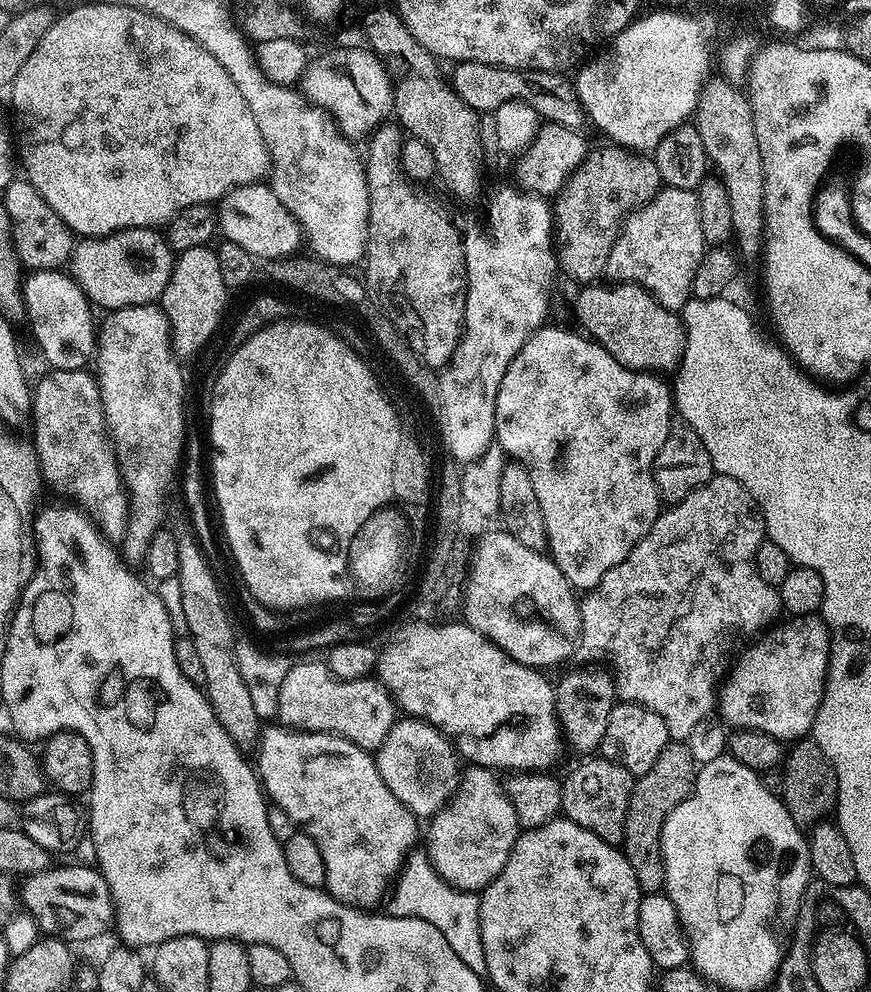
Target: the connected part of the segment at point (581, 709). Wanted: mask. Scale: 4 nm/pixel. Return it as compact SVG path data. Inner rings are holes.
M576 668L554 684L556 716L560 719L567 743L569 740L578 751L584 752L580 754L592 754L599 749L606 734L606 722L610 722L610 710L618 703L613 673L604 668Z

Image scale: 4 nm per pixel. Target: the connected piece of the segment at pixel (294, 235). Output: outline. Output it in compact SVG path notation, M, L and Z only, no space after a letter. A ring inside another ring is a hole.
M257 182L229 192L218 204L218 228L224 240L238 242L242 250L250 250L257 261L291 257L299 253L302 227L296 216L272 193L267 183Z

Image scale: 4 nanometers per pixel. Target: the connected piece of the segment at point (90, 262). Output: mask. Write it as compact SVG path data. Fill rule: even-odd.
M127 228L111 236L81 239L72 250L70 275L97 309L115 310L127 304L156 304L170 282L173 265L174 253L163 231Z

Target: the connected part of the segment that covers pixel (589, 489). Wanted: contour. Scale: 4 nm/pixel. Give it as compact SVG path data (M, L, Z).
M541 327L540 331L533 334L522 346L522 350L514 358L514 362L506 370L500 383L498 398L496 399L496 435L495 443L500 444L501 450L513 461L523 462L528 468L530 482L534 482L534 494L538 494L538 506L542 510L542 518L546 522L548 535L547 551L562 574L568 579L573 589L591 590L602 582L602 574L630 554L636 543L651 530L654 522L662 511L660 492L656 489L656 482L652 478L652 467L656 461L658 450L662 450L662 442L666 442L668 433L674 427L674 392L671 387L664 385L663 377L657 373L633 372L624 368L609 354L601 344L581 334L579 331L567 332L564 328Z

